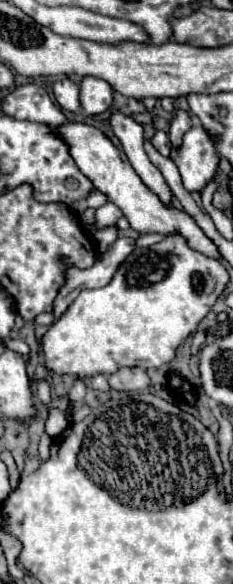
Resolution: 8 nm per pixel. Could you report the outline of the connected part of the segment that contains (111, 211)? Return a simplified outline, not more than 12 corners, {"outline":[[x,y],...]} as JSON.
{"outline":[[113,204],[97,208],[97,224],[89,232],[113,226],[123,212]]}

